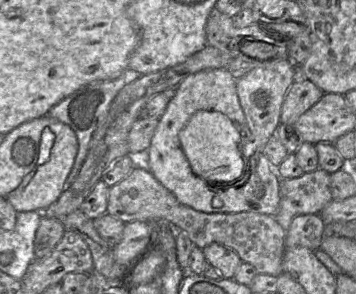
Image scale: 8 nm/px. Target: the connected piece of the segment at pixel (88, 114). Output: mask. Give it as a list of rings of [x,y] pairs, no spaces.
[[[127,68],[114,79],[97,80],[82,86],[77,91],[61,100],[49,110],[48,115],[70,126],[75,132],[78,140],[78,152],[71,172],[69,173],[68,178],[64,184],[64,189],[67,189],[69,186],[71,186],[71,184],[79,174],[79,171],[86,158],[92,135],[97,126],[105,118],[112,100],[125,85],[139,79],[141,76],[142,75],[139,72],[131,68]]]

